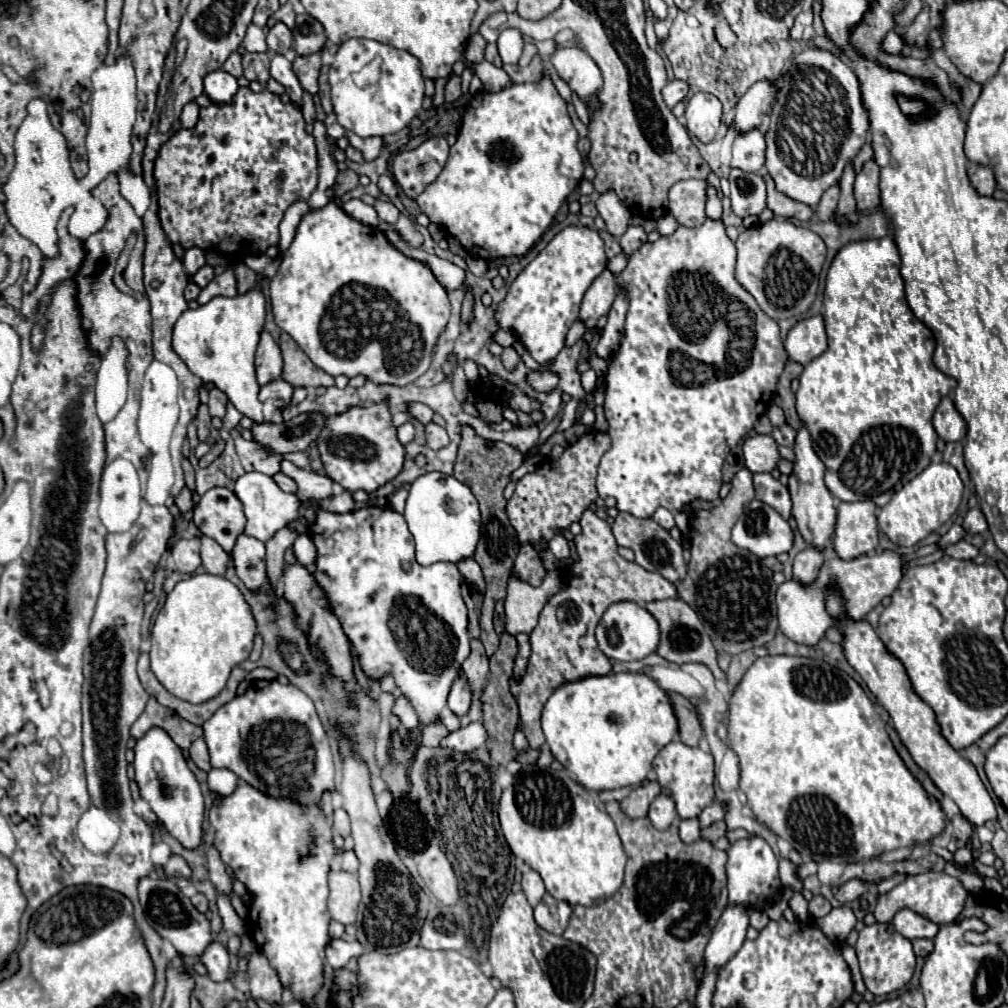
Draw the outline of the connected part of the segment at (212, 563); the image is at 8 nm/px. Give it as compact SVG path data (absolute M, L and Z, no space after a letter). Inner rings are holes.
M201 537L201 559L203 559L205 569L211 575L225 575L229 555L223 551L223 547L215 539Z

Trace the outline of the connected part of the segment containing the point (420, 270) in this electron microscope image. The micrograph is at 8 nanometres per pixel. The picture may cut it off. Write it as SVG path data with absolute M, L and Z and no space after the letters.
M329 201L325 207L321 209L311 209L299 223L297 227L297 235L291 243L291 247L285 251L283 261L279 265L277 275L271 279L271 309L275 315L275 323L289 333L299 345L301 349L307 353L307 357L325 373L337 377L337 375L345 375L345 377L355 377L355 375L365 375L367 379L375 381L375 383L389 383L389 385L409 385L413 383L417 377L421 377L429 365L431 365L431 353L441 337L441 333L447 327L449 321L449 299L447 299L447 291L443 289L443 285L435 279L435 275L431 273L431 269L427 265L423 265L421 261L415 261L411 257L405 257L401 251L397 251L385 237L385 233L377 227L369 227L359 223L357 219L349 217L341 207L337 207L333 201Z

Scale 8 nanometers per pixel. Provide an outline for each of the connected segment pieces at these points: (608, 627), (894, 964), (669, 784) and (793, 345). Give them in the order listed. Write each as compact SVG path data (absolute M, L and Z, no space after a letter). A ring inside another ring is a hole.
M631 601L613 603L597 625L597 643L599 643L599 649L609 659L615 659L615 661L645 659L649 653L655 651L659 643L659 625L655 623L655 619L651 619L651 615L647 615L647 609L639 607L637 603L631 603Z
M873 923L859 931L859 941L855 945L859 967L867 989L873 995L887 995L891 991L901 989L911 977L915 969L915 953L911 941L895 931L891 923Z
M675 739L657 753L653 769L657 773L657 781L671 791L679 819L697 819L701 811L715 801L713 757L709 753L703 753L699 747L687 747L685 743Z
M821 315L799 321L785 339L785 351L789 359L801 365L819 357L825 349L827 349L827 335Z

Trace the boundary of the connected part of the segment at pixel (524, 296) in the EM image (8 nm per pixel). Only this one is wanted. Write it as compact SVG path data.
M583 225L565 227L517 275L507 291L507 297L497 303L497 325L513 331L537 363L555 359L565 347L565 335L569 327L579 319L579 307L585 291L605 267L607 257L599 233Z

